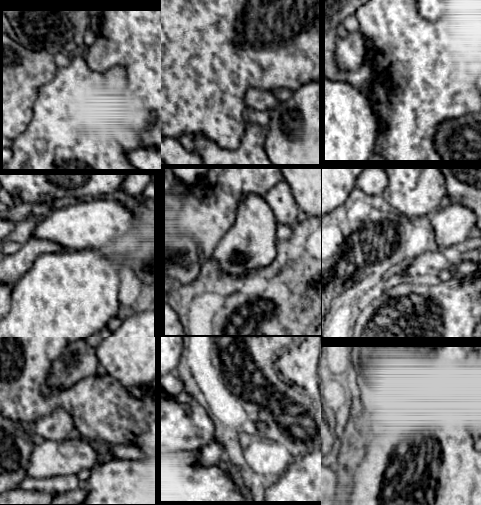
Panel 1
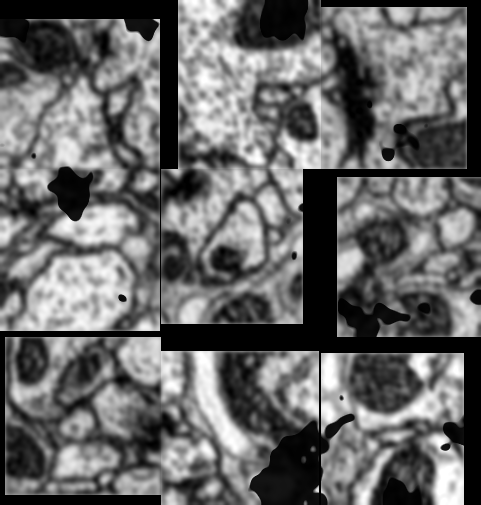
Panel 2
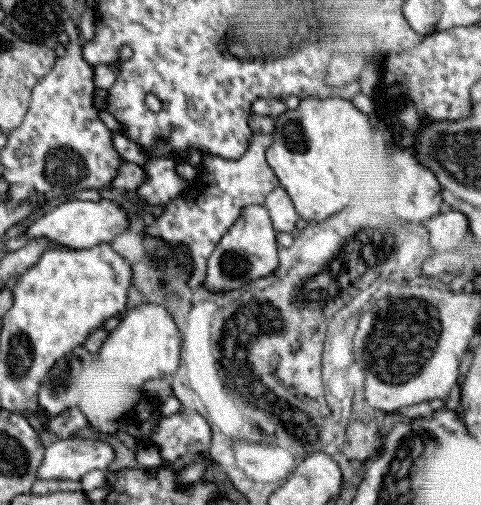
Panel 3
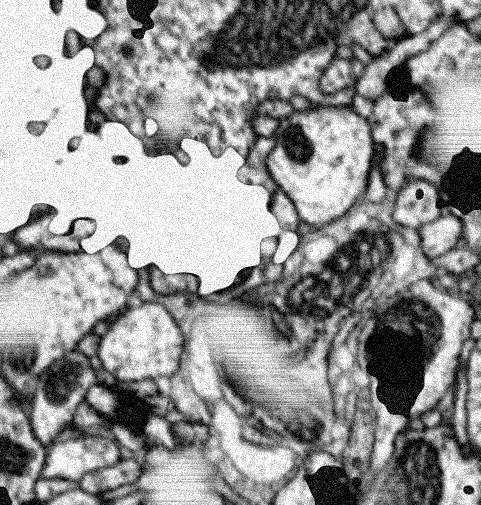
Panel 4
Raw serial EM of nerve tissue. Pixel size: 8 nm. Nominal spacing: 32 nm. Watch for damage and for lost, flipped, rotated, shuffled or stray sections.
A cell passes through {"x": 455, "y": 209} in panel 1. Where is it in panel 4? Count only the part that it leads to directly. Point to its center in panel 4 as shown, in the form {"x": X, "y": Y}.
{"x": 436, "y": 238}

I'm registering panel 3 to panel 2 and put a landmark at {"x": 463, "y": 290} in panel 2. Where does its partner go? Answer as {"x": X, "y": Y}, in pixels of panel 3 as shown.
{"x": 456, "y": 292}

